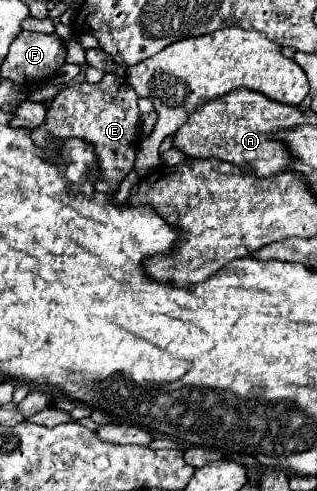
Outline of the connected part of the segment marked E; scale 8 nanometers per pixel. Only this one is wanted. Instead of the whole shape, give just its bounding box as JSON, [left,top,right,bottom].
[32,72,140,192]

